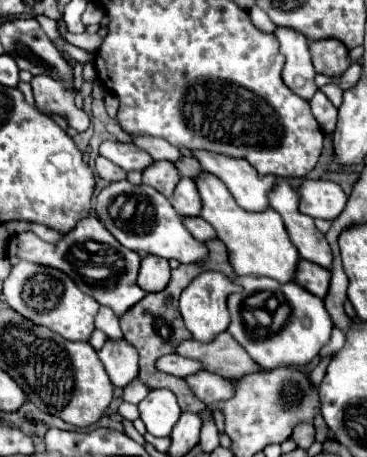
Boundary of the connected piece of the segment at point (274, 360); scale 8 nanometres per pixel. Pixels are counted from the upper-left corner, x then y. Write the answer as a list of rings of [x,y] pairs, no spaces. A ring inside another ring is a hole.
[[[247,279],[245,283],[245,291],[241,293],[231,293],[229,299],[227,299],[227,305],[229,305],[229,313],[231,313],[231,323],[227,327],[227,331],[233,335],[233,339],[249,353],[249,357],[261,365],[263,369],[275,369],[275,367],[281,367],[281,365],[291,365],[291,367],[301,367],[301,365],[307,365],[313,357],[317,357],[319,349],[331,339],[331,329],[333,329],[333,323],[325,311],[325,305],[319,297],[313,297],[311,293],[307,293],[305,289],[299,289],[299,285],[295,285],[293,281],[287,283],[287,285],[279,285],[277,281],[273,279],[259,279],[259,283],[255,279]],[[259,291],[273,291],[273,293],[283,293],[285,295],[285,301],[289,303],[291,307],[291,317],[287,321],[287,325],[267,337],[267,339],[255,339],[251,333],[247,333],[245,329],[245,321],[241,317],[241,307],[243,307],[243,301],[253,295],[253,293],[259,293]]]

